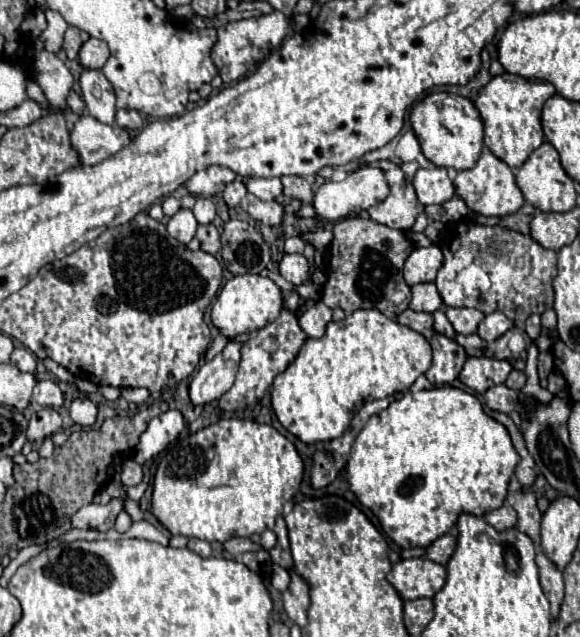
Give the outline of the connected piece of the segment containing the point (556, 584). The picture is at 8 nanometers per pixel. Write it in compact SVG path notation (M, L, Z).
M544 551L536 553L536 565L540 569L540 585L546 593L546 599L550 601L550 613L552 619L558 617L560 613L560 603L564 599L564 579L562 571L546 557Z

